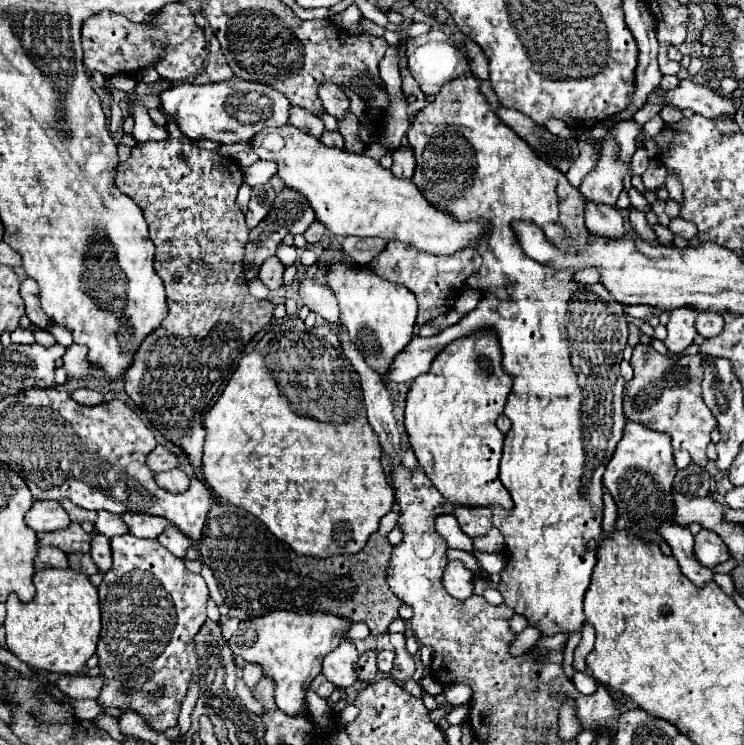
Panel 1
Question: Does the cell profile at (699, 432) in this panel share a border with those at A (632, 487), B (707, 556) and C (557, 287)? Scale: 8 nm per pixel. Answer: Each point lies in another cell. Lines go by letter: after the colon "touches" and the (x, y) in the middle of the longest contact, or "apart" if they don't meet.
A: touches (654, 429)
B: apart
C: touches (622, 402)

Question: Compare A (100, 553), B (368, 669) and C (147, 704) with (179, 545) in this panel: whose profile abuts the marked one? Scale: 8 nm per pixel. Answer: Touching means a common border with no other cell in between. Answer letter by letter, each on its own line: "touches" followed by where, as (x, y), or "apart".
A: apart
B: apart
C: touches (168, 550)

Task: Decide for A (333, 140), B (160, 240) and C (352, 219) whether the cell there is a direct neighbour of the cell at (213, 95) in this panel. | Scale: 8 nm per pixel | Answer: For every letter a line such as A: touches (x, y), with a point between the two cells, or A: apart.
A: apart
B: touches (178, 126)
C: touches (266, 128)

